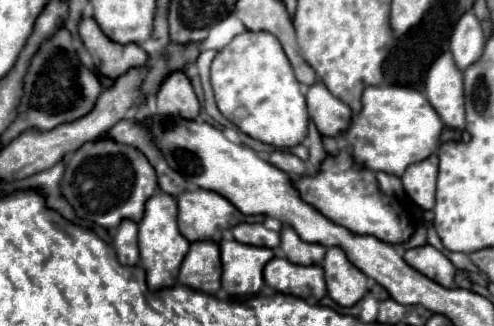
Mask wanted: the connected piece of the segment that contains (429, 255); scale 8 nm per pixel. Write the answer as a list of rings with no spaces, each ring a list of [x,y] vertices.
[[[430,244],[420,246],[420,248],[410,248],[404,252],[404,260],[418,270],[420,274],[428,276],[430,280],[438,282],[444,288],[452,288],[454,286],[454,276],[456,276],[456,268],[454,264],[436,248],[432,248]]]

